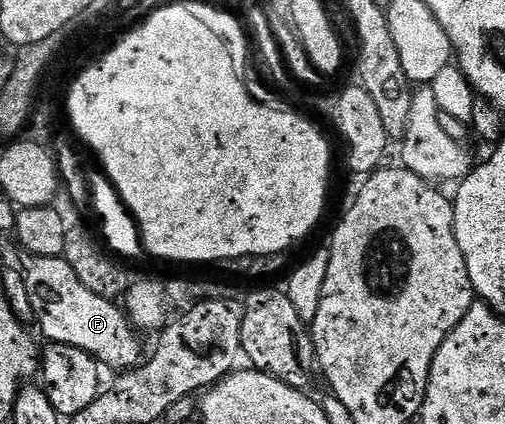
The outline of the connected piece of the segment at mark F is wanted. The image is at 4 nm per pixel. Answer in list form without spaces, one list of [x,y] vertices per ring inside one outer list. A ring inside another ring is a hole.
[[[30,257],[25,261],[26,299],[38,318],[39,329],[47,335],[46,339],[51,344],[75,346],[90,354],[106,369],[133,369],[143,362],[139,332],[129,314],[115,300],[96,297],[92,289],[84,289],[80,277],[72,273],[72,265],[68,265],[65,257]],[[54,307],[70,307],[70,311],[57,311]]]

